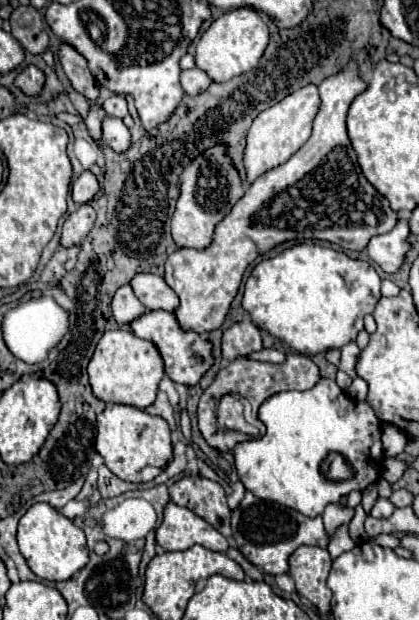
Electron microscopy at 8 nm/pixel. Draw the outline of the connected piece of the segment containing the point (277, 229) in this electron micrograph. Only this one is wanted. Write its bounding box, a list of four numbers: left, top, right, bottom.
[165,62,397,334]

